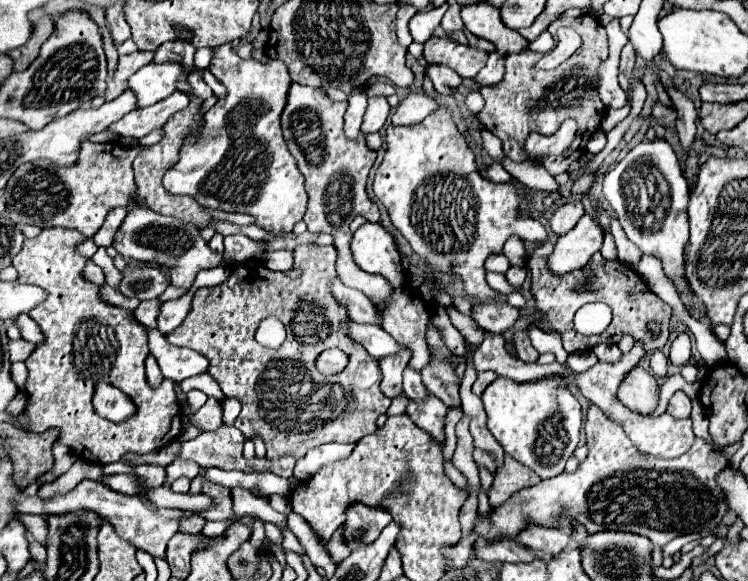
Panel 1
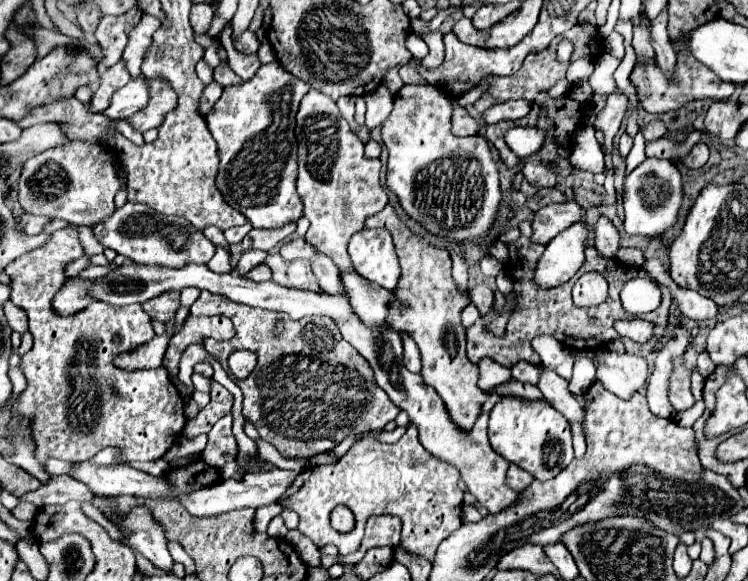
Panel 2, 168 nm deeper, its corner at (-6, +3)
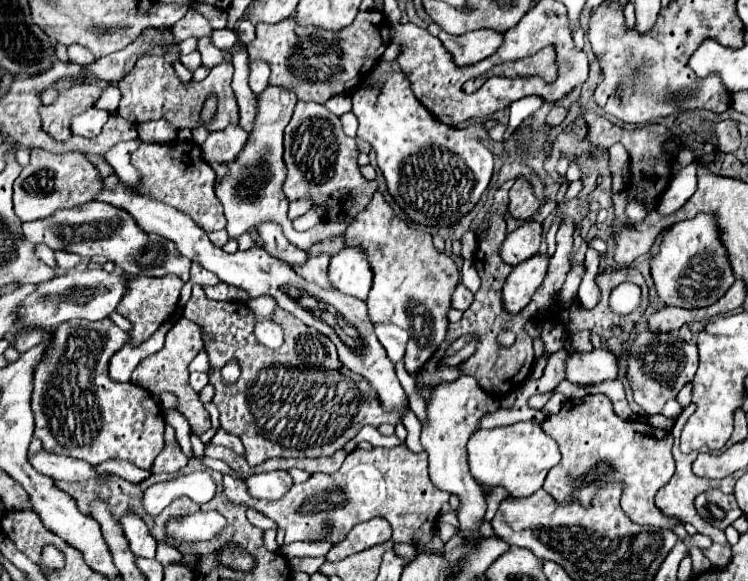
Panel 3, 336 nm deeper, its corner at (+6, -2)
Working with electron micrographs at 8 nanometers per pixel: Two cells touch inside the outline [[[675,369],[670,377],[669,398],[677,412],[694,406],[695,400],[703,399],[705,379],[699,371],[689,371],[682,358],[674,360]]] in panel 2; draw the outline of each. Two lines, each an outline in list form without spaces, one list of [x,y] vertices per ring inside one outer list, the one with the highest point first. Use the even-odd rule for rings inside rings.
[[[682,358],[675,359],[674,364],[674,373],[672,373],[669,383],[670,403],[672,403],[672,407],[674,407],[675,411],[684,412],[686,409],[693,407],[695,403],[695,398],[691,390],[691,371],[685,367],[684,360]]]
[[[695,370],[691,372],[691,390],[695,400],[703,399],[703,388],[705,385],[705,379],[699,371]]]

